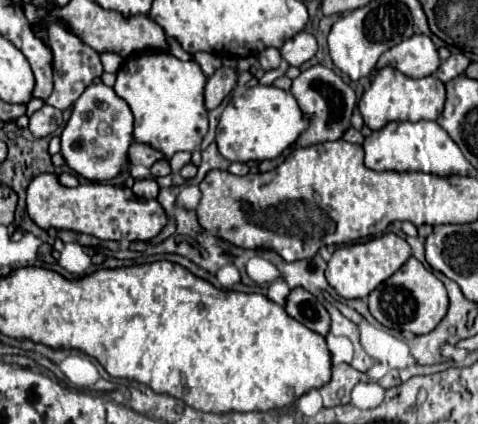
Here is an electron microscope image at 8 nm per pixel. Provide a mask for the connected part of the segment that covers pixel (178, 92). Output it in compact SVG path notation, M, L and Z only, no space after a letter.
M140 52L128 56L122 62L114 90L122 100L128 102L134 114L134 138L154 146L156 150L164 152L170 158L180 150L192 152L208 132L208 110L204 108L204 84L206 76L202 74L196 62L182 62L168 52Z

